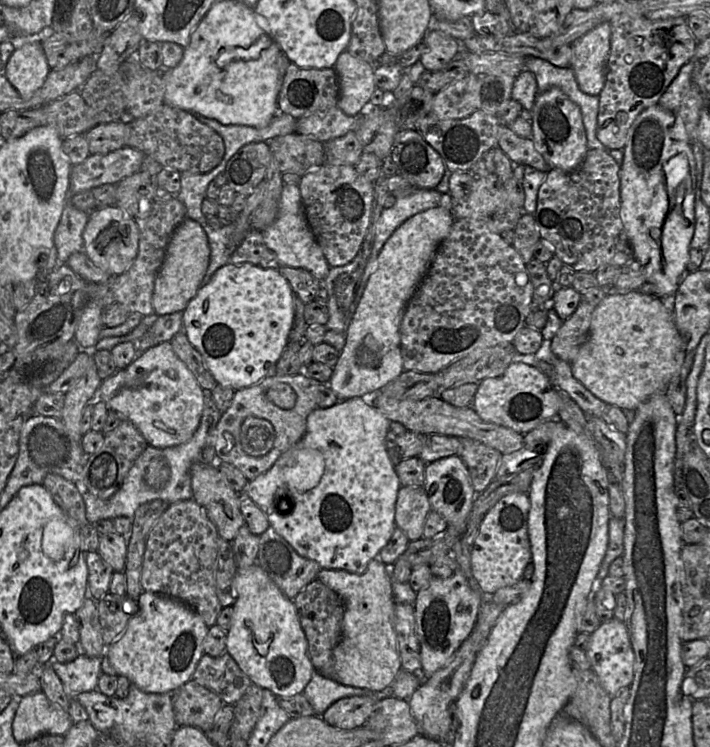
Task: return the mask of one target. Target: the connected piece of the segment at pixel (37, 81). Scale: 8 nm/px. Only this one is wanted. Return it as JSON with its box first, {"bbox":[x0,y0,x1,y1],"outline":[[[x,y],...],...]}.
{"bbox":[3,42,50,100],"outline":[[[26,42],[11,54],[3,74],[24,100],[42,87],[50,71],[40,42]]]}

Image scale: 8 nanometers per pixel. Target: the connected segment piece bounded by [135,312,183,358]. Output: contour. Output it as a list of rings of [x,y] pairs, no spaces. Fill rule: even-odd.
[[[183,312],[160,315],[154,325],[142,336],[138,344],[135,344],[136,358],[162,342],[170,342],[181,330],[183,330]]]

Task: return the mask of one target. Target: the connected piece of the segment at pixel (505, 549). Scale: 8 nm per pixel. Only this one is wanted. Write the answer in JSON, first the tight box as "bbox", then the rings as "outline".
{"bbox":[471,492,532,597],"outline":[[[513,492],[503,496],[481,520],[479,532],[471,547],[471,570],[479,592],[491,597],[498,589],[523,578],[532,554],[528,535],[530,499],[527,493]]]}

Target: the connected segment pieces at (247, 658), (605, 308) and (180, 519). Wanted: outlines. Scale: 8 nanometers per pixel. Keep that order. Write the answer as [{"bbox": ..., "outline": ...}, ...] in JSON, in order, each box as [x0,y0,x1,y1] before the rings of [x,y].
[{"bbox":[226,563,315,697],"outline":[[[257,563],[237,568],[232,589],[235,602],[231,626],[227,631],[226,652],[260,688],[282,697],[303,693],[315,668],[293,600],[283,594]]]},{"bbox":[571,291,685,410],"outline":[[[630,291],[624,294],[609,292],[596,306],[591,319],[590,333],[571,363],[572,375],[595,397],[622,410],[635,410],[656,393],[665,393],[672,378],[679,372],[685,358],[685,344],[675,325],[673,311],[660,299]]]},{"bbox":[142,499,223,627],"outline":[[[193,499],[168,506],[150,530],[143,556],[142,591],[176,599],[197,613],[207,627],[216,623],[223,608],[216,594],[217,528]]]}]

